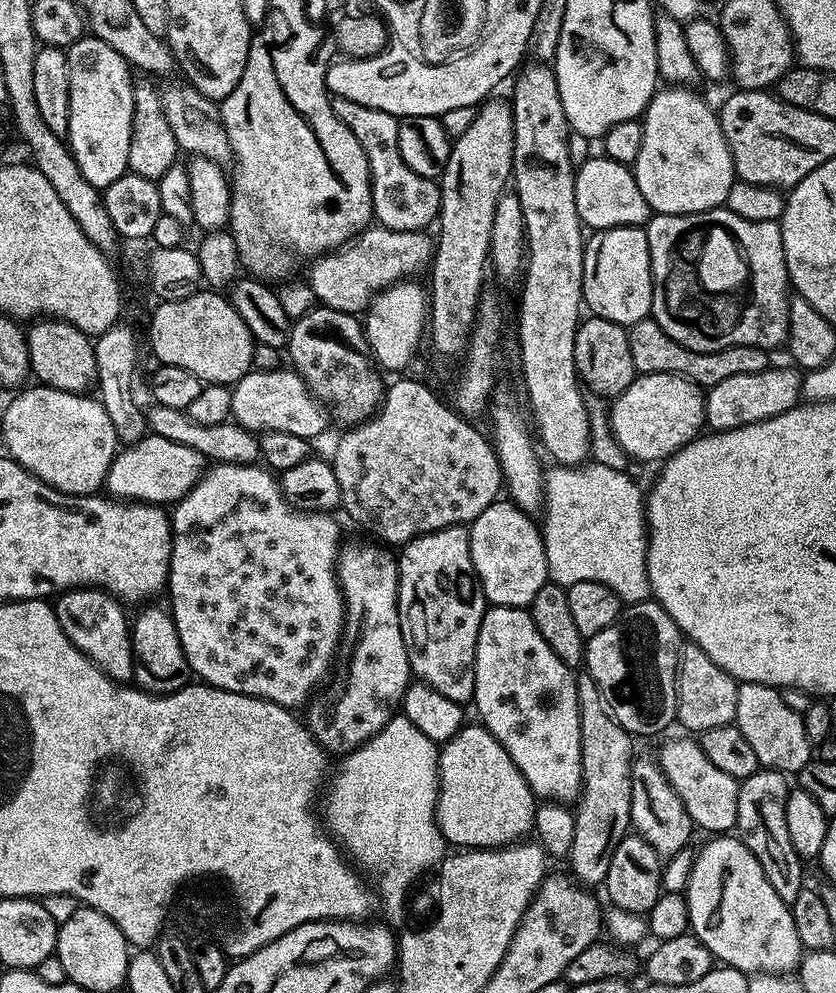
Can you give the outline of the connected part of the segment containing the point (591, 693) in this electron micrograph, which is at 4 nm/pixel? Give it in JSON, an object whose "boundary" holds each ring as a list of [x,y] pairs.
{"boundary":[[[586,670],[576,676],[576,697],[582,742],[582,778],[580,779],[582,791],[574,808],[576,814],[574,846],[569,850],[567,859],[572,860],[571,875],[581,885],[600,886],[606,878],[606,870],[610,870],[610,858],[618,842],[630,832],[634,737],[612,717],[612,712],[604,704],[594,678],[590,678]]]}

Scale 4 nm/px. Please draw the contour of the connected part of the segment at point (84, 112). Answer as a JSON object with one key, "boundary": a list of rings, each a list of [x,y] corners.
{"boundary":[[[86,34],[66,51],[70,70],[70,118],[66,143],[72,149],[82,178],[86,178],[90,186],[103,190],[128,171],[134,76],[122,54],[97,36]]]}

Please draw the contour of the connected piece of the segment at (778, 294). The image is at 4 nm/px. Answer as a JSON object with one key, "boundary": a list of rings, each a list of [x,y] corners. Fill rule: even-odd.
{"boundary":[[[721,206],[685,216],[653,215],[646,231],[652,267],[650,316],[674,342],[695,352],[717,352],[730,346],[773,350],[787,341],[790,281],[777,221],[750,222]]]}

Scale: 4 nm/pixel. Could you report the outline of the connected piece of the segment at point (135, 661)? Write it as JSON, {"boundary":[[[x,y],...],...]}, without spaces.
{"boundary":[[[167,607],[144,608],[131,621],[132,634],[132,675],[135,683],[144,691],[153,694],[167,694],[182,690],[193,679],[194,673],[190,662],[186,662],[186,654],[182,650],[182,642],[178,638],[178,630],[172,621],[172,613]]]}

